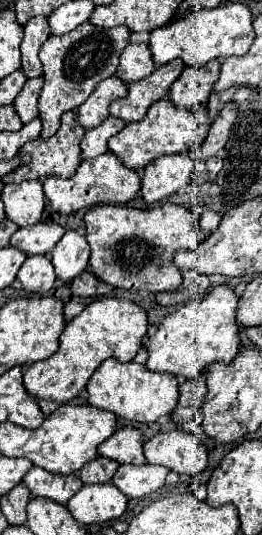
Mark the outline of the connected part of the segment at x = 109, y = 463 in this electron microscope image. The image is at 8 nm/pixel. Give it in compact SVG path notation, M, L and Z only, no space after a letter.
M96 457L94 461L88 461L78 475L84 483L108 483L116 473L116 469L118 469L118 463L114 459Z

